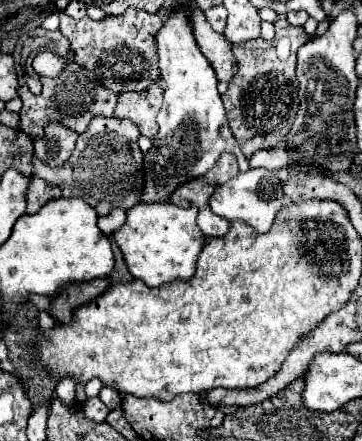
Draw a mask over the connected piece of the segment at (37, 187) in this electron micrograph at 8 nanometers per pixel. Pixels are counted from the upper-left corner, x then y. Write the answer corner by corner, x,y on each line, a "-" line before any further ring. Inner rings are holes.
33,178
27,192
27,214
35,214
43,204
55,198
61,198
61,190
57,186
51,186
41,178

